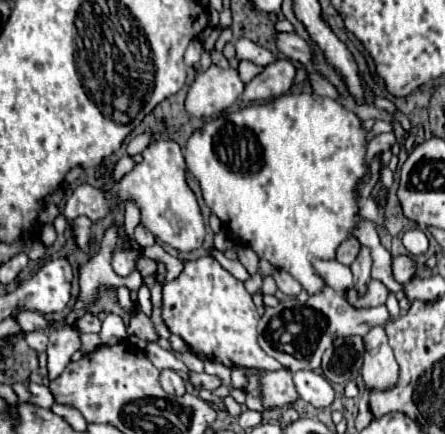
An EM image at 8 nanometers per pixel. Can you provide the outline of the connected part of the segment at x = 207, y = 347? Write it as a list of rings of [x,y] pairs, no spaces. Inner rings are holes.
[[[212,255],[188,261],[182,273],[162,287],[162,319],[170,333],[184,339],[192,353],[224,363],[228,367],[254,367],[276,371],[282,369],[276,359],[268,357],[256,339],[258,311],[244,289],[244,283],[230,275]]]

